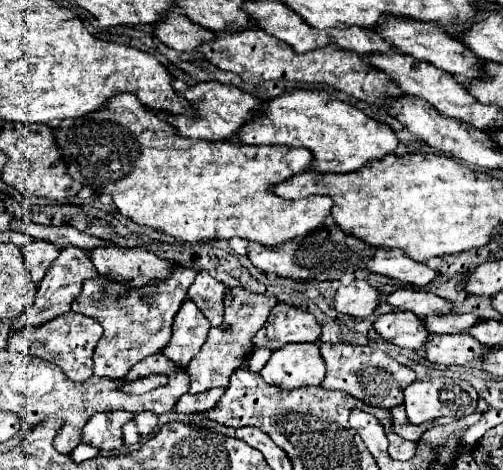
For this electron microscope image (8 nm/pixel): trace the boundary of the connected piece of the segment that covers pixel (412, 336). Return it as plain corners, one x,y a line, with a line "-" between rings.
388,312
374,320
374,330
386,340
400,348
418,350
428,342
428,330
424,330
424,324
416,314
408,312

